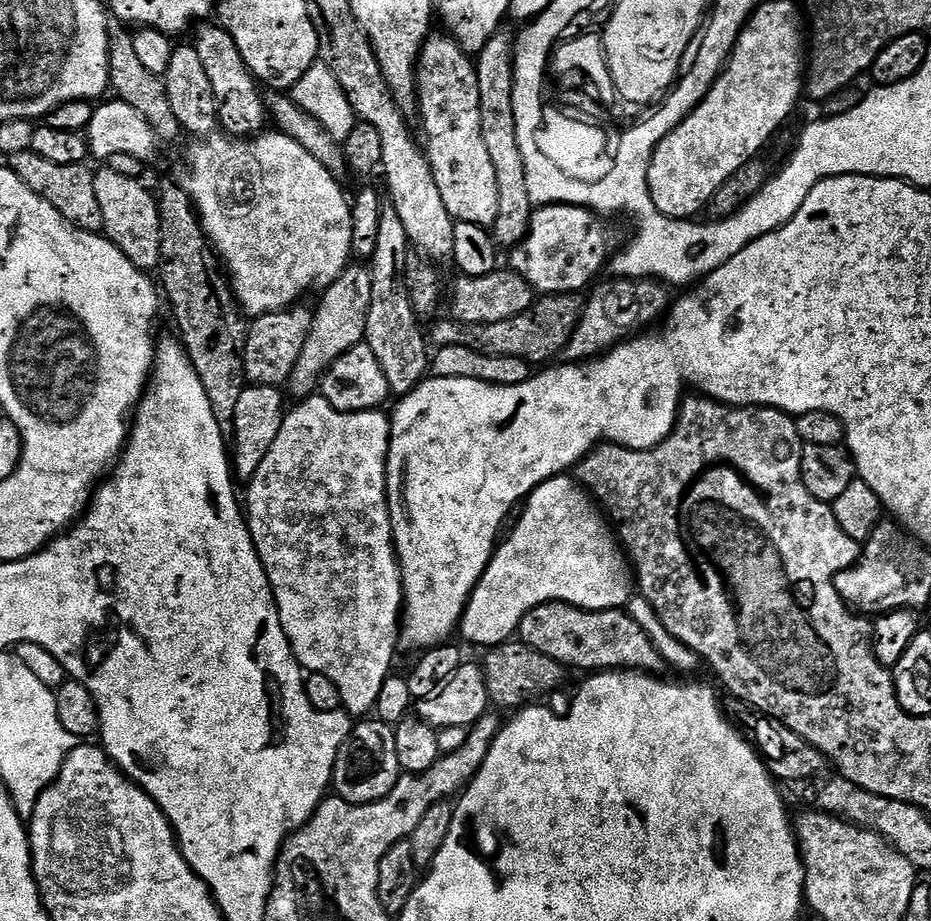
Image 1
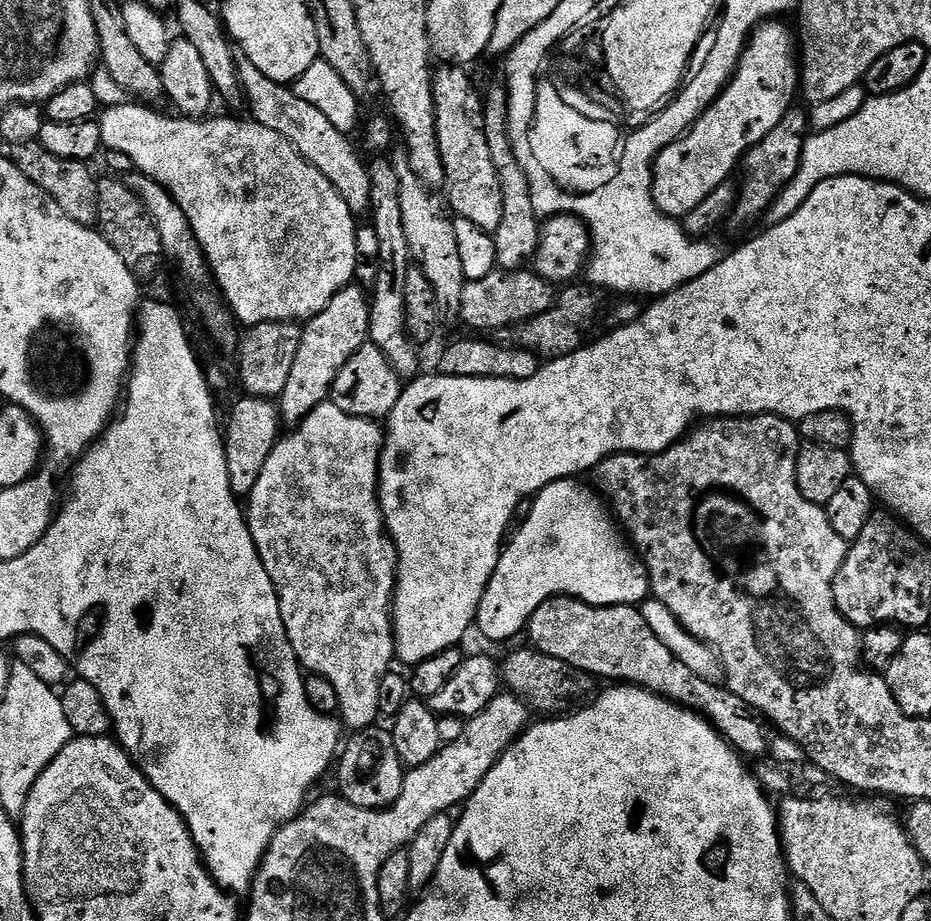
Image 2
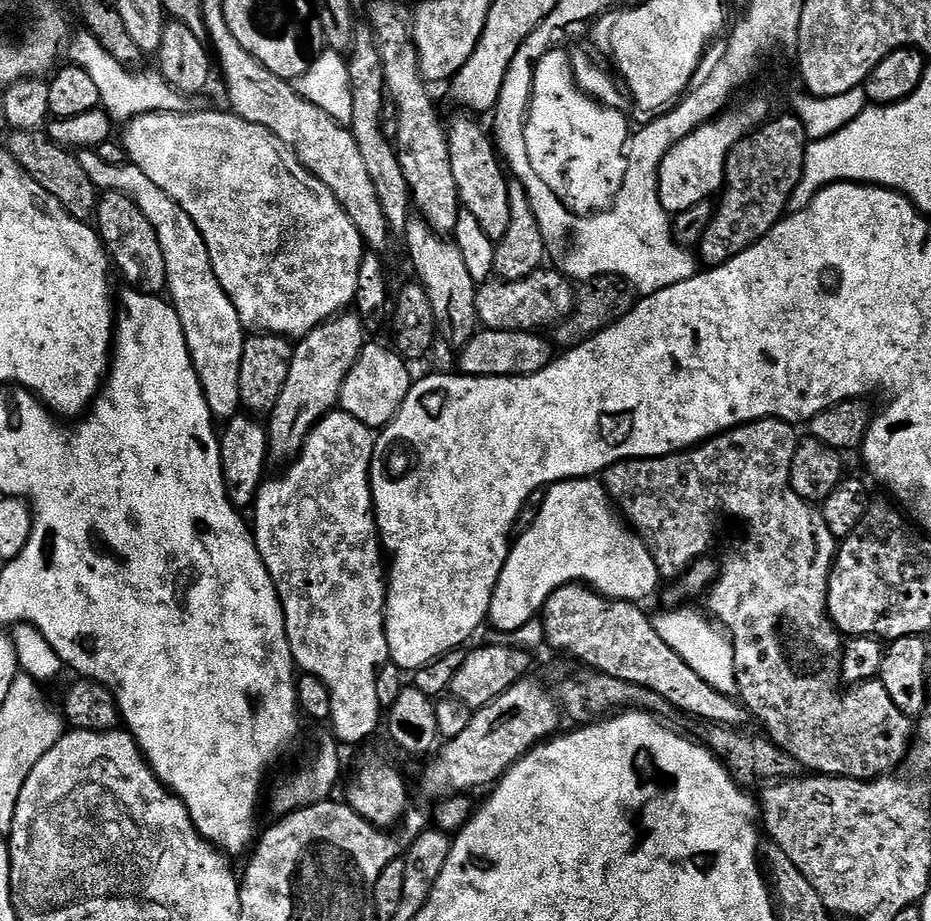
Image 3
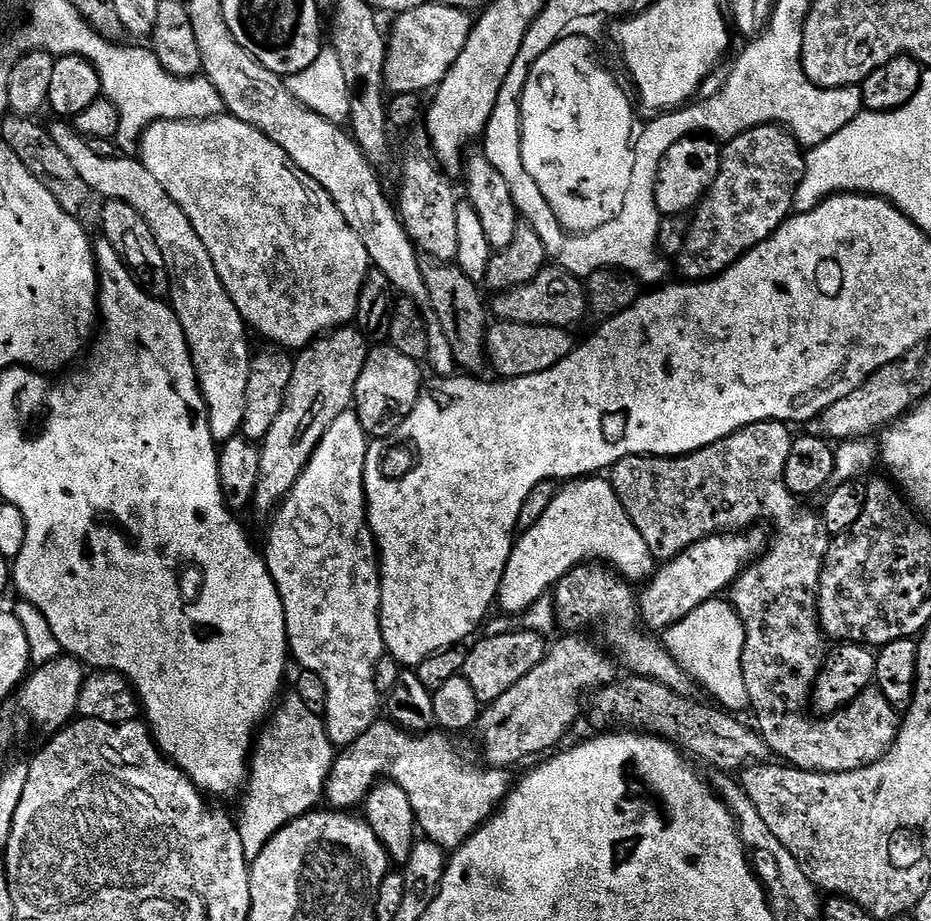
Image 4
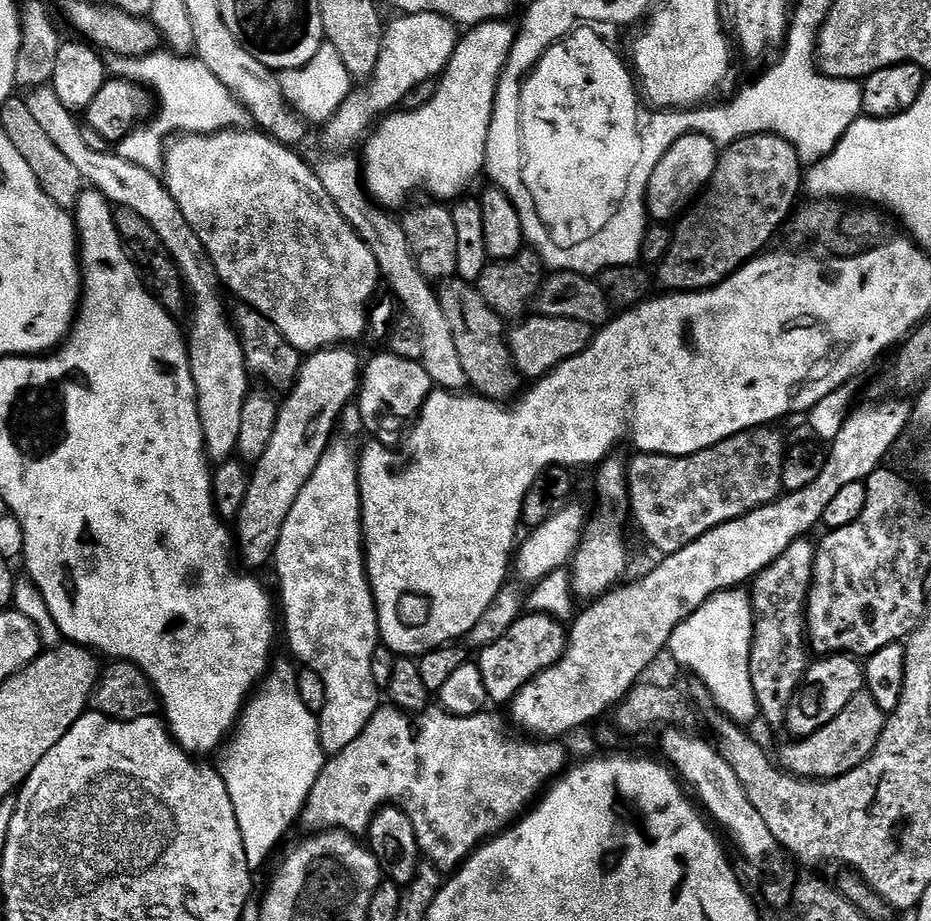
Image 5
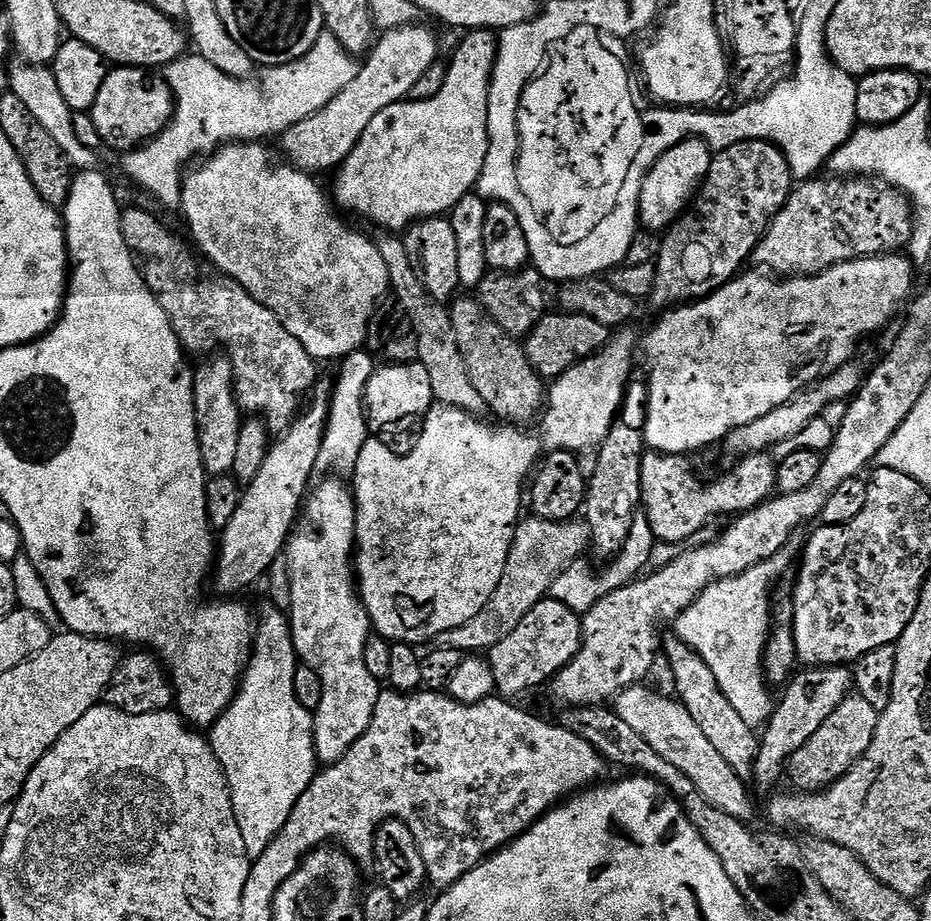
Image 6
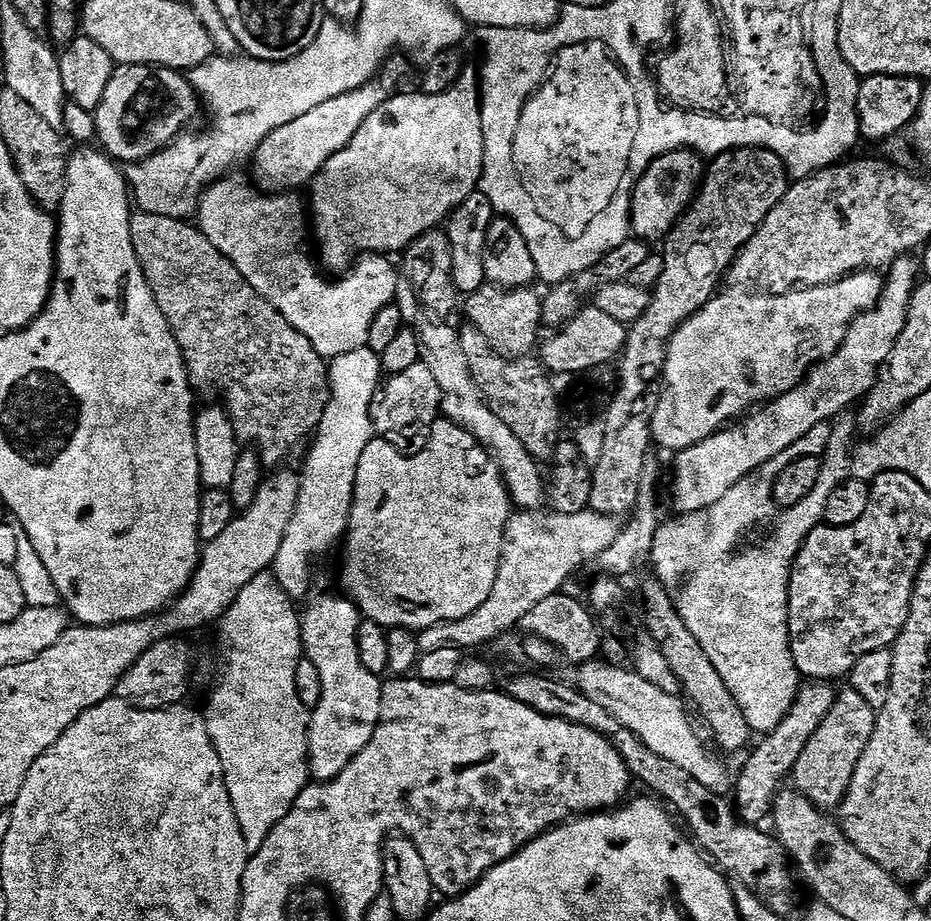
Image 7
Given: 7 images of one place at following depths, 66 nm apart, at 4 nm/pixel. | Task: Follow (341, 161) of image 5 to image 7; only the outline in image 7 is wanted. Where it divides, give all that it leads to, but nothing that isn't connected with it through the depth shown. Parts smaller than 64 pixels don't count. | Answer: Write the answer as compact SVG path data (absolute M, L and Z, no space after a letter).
M407 282L397 283L394 308L401 312L403 323L415 333L420 351L419 363L424 364L430 374L434 374L438 390L442 390L441 413L459 428L469 432L488 451L488 455L500 468L500 476L508 487L508 499L517 509L539 509L546 500L546 480L542 475L542 468L540 472L536 465L539 464L537 457L528 453L518 434L514 434L514 430L510 430L510 426L506 426L506 422L502 422L502 418L498 418L498 414L494 414L494 410L490 410L490 406L484 401L483 394L470 374L466 354L462 354L459 331L448 324L439 324L436 321L439 319L425 312L416 289L411 288Z

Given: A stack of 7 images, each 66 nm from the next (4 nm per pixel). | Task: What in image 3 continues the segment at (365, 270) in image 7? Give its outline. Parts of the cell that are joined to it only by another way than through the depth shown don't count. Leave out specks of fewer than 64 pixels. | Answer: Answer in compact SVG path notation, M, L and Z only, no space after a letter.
M231 110L223 111L147 112L136 116L123 125L124 149L131 164L138 166L138 170L144 171L161 190L166 190L166 194L174 198L174 202L178 202L178 206L182 206L182 210L186 210L186 214L190 214L190 218L194 218L194 226L198 226L206 242L206 250L210 250L210 262L214 266L214 274L218 274L218 282L222 282L222 290L226 290L230 302L234 302L234 310L238 310L238 318L242 318L245 329L256 334L272 332L275 336L289 338L305 336L318 325L325 324L332 317L341 315L347 309L344 307L349 307L353 303L359 264L363 262L366 253L364 239L358 234L354 222L350 222L346 210L342 210L338 198L334 198L334 194L330 194L328 187L318 182L318 178L314 178L310 170L300 165L300 159L294 155L291 148L285 146L274 134L270 134L266 126L246 122Z

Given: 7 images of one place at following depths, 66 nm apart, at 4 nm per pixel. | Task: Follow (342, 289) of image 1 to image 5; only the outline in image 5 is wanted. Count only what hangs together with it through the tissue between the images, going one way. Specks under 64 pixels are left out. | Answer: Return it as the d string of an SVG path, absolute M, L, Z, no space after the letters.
M333 346L311 353L301 363L296 382L285 395L289 396L282 400L278 426L274 426L274 439L270 441L270 446L266 446L266 454L262 454L262 458L251 469L250 490L246 490L246 502L242 502L240 515L234 521L234 544L238 549L239 559L240 556L244 559L245 569L256 570L252 568L260 568L267 560L269 563L275 557L278 538L282 538L282 526L286 526L286 514L290 514L290 506L294 506L298 494L302 494L302 486L310 482L310 474L314 474L318 462L334 439L332 431L338 428L344 409L353 403L357 395L358 381L362 376L362 360L350 349L348 346Z

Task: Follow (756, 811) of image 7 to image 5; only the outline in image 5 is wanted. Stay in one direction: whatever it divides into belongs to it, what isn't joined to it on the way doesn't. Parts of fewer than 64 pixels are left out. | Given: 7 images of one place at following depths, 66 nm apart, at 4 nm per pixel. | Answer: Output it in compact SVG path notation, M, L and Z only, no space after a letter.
M847 654L816 658L808 665L802 682L796 687L796 693L788 699L788 709L784 715L783 727L788 728L789 737L803 738L822 730L826 722L834 722L846 706L850 706L850 698L865 691L864 665L857 657Z

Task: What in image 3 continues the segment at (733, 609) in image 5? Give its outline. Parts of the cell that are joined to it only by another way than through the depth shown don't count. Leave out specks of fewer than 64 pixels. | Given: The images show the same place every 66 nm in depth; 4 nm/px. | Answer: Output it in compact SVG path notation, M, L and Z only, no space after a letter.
M680 608L677 612L660 612L652 616L654 630L658 630L662 642L678 654L702 678L702 682L710 682L714 690L730 697L737 695L736 671L734 670L734 646L731 635L717 626L703 611L695 612L692 608Z

